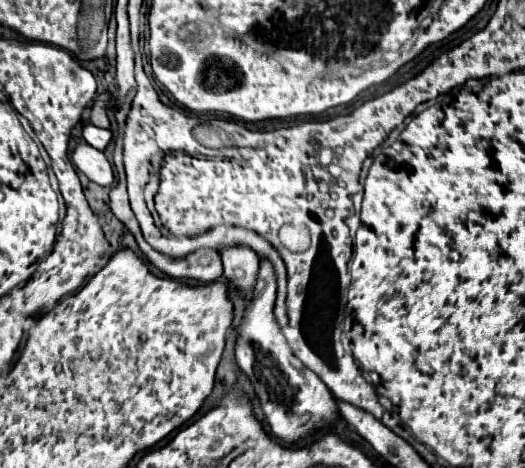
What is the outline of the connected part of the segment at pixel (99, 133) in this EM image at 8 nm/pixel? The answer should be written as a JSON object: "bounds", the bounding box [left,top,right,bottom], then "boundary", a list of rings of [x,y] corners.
{"bounds":[83,125,111,151],"boundary":[[[85,125],[85,127],[83,127],[83,137],[85,137],[85,141],[87,141],[91,147],[103,151],[103,149],[109,145],[109,141],[111,141],[111,131],[109,131],[109,129],[95,127],[95,125]]]}

